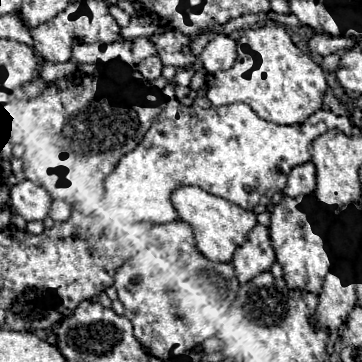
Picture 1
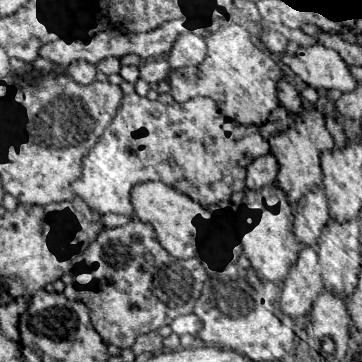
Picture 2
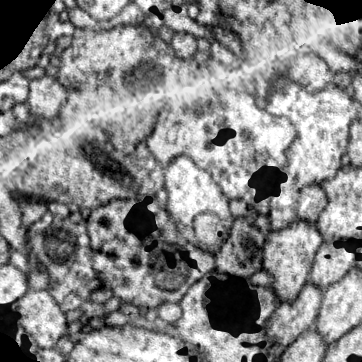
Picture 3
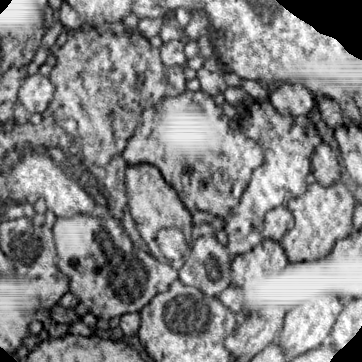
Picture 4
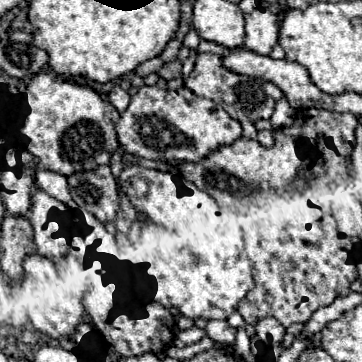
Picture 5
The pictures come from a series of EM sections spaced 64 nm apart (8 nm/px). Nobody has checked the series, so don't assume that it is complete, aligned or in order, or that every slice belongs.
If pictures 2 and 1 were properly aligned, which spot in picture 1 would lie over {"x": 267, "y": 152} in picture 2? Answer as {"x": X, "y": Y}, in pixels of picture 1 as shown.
{"x": 305, "y": 156}

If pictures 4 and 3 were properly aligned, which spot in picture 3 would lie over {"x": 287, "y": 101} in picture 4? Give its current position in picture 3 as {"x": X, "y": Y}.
{"x": 312, "y": 78}

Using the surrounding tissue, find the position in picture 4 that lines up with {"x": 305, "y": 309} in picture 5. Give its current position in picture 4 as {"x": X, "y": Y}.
{"x": 130, "y": 49}

